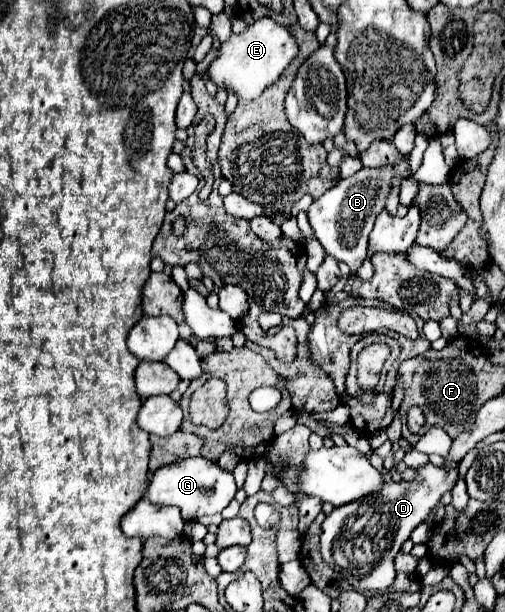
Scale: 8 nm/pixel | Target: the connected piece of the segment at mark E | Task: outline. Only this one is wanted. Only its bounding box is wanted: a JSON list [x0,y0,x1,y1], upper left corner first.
[208,18,298,102]

